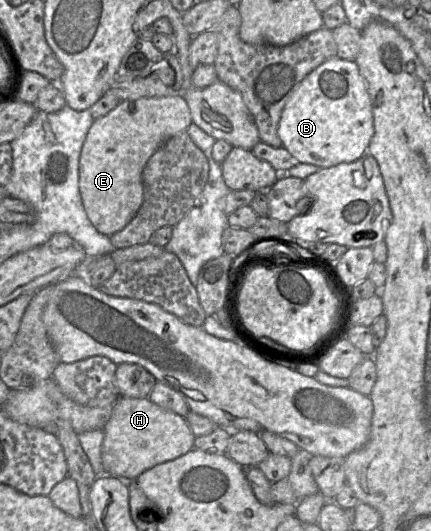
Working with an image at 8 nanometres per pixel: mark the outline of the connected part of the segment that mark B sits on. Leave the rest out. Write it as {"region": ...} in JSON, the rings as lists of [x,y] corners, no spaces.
{"region":[[[338,56],[310,72],[290,96],[281,113],[278,136],[298,161],[329,168],[362,157],[374,134],[371,99],[355,61]]]}

